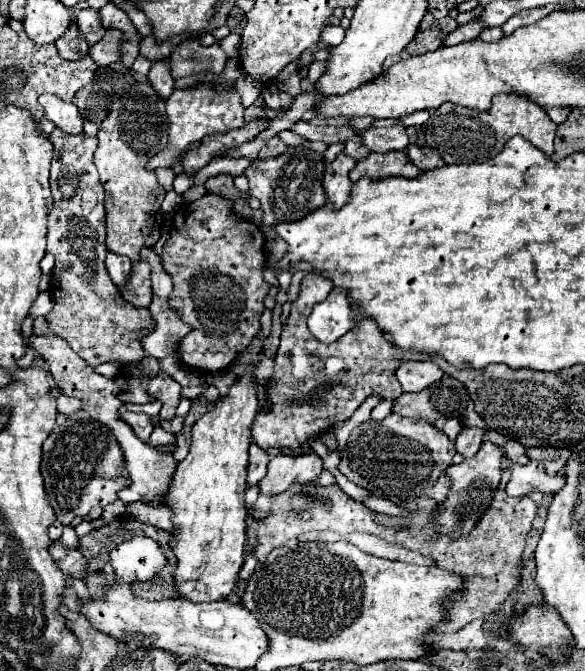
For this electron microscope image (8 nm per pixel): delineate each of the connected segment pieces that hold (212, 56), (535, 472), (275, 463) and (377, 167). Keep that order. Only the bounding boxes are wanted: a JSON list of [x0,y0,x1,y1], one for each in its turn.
[[171,39,227,79],[507,461,565,497],[259,449,323,495],[351,151,419,181]]

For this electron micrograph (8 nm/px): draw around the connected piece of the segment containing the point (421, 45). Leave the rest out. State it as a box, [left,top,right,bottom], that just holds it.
[407,13,449,55]

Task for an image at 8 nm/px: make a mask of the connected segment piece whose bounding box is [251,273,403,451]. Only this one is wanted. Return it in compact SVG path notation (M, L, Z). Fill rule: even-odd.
M307 273L301 281L299 299L291 305L291 315L281 333L281 345L275 355L275 371L267 383L271 411L255 417L251 435L261 449L289 447L297 449L309 437L319 437L333 423L347 421L369 395L397 399L403 389L395 377L401 365L397 351L379 331L373 319L363 317L353 331L337 343L325 347L315 341L307 329L307 317L315 303L323 301L333 289L329 279ZM337 355L337 357L335 357Z

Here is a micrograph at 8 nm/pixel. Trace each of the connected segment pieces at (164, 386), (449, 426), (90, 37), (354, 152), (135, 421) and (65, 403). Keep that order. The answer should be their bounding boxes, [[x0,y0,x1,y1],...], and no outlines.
[[143,371,181,421],[435,419,463,441],[77,9,105,45],[345,137,369,159],[121,413,153,443],[57,397,79,415]]

